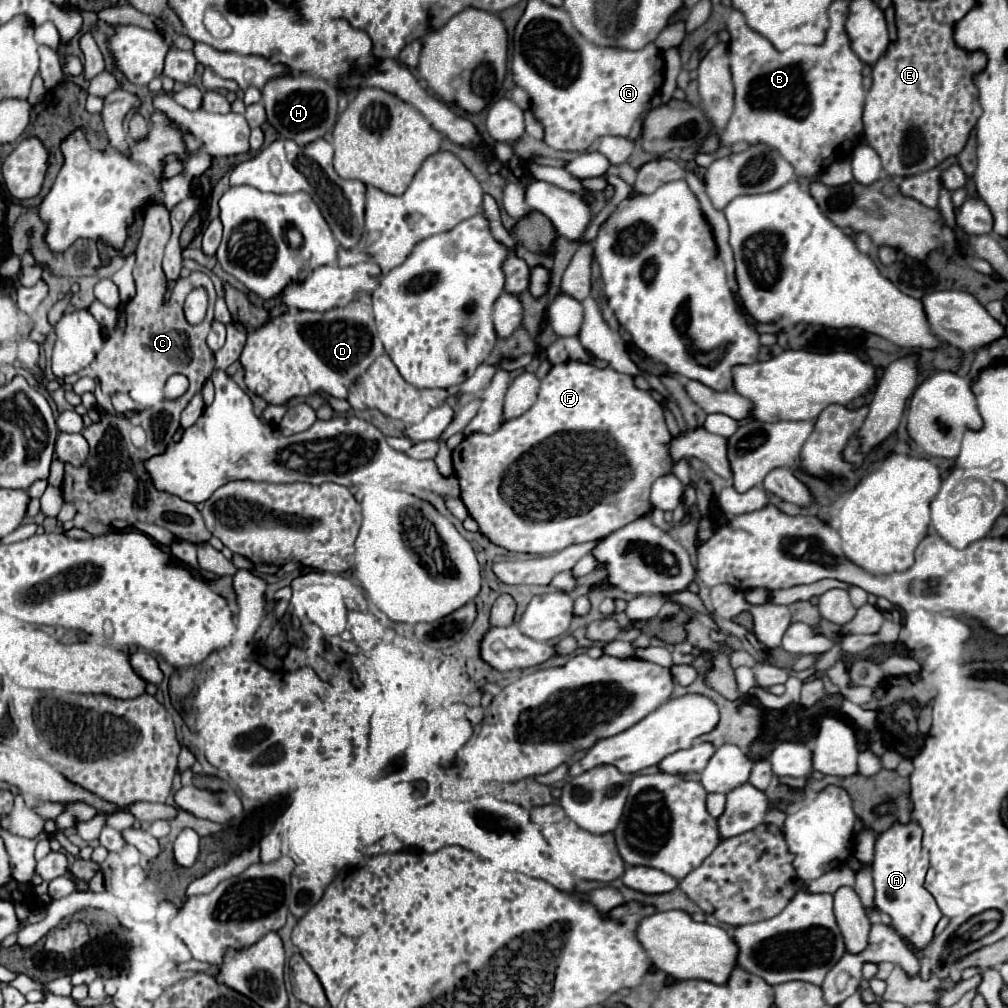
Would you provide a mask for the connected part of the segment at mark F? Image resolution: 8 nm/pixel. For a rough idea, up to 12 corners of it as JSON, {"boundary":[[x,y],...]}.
{"boundary":[[566,361],[454,451],[480,533],[546,555],[650,509],[662,407]]}

